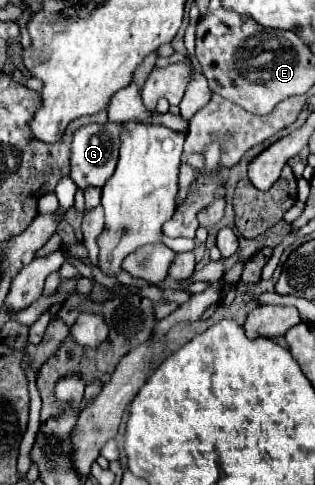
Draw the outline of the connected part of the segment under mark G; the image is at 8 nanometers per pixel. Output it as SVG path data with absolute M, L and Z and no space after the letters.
M92 123L86 127L80 127L74 133L72 141L72 171L70 179L76 183L78 189L86 191L88 187L104 187L106 181L112 177L118 161L118 147L120 147L120 125L118 123Z

